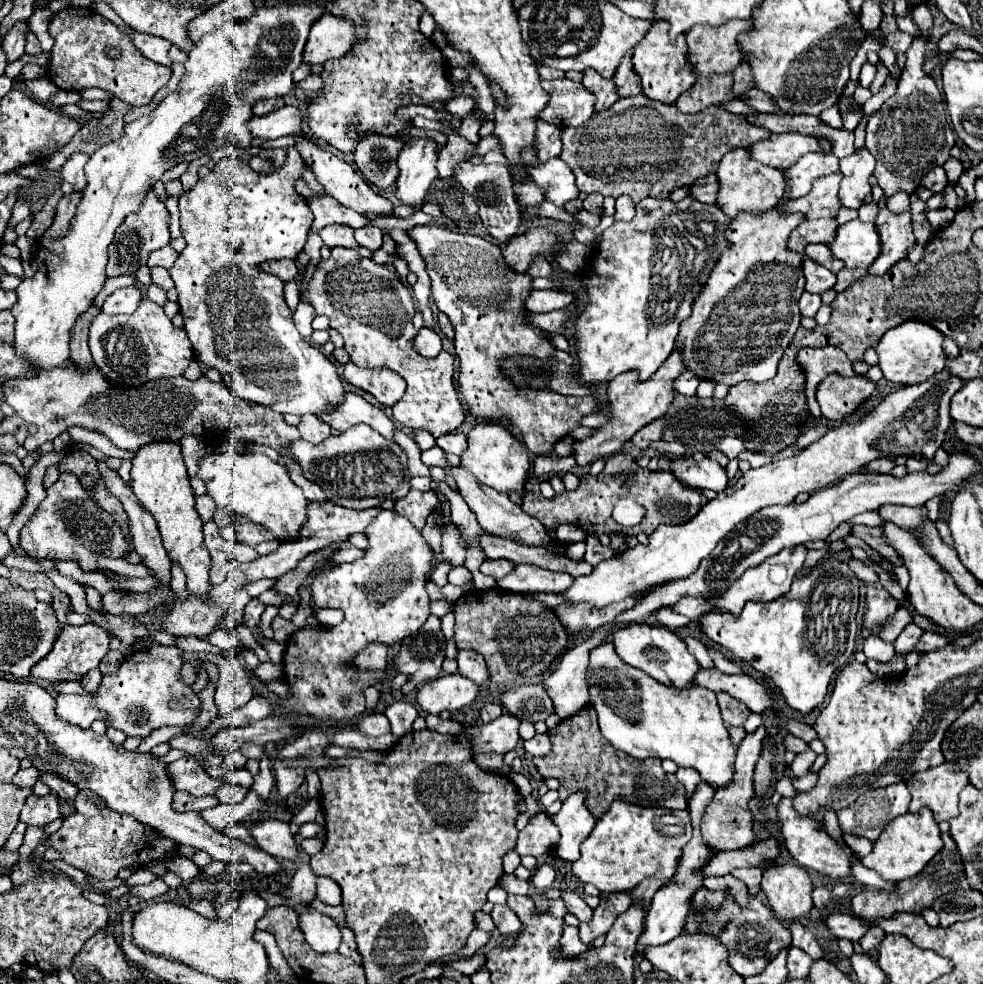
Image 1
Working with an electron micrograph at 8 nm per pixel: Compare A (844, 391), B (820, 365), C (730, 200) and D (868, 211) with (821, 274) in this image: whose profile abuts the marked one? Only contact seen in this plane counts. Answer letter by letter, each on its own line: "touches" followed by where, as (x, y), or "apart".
A: apart
B: apart
C: apart
D: apart

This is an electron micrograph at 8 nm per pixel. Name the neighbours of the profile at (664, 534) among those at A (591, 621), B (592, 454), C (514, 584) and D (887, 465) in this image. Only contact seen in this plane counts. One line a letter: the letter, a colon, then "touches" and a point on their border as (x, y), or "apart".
A: touches (605, 604)
B: apart
C: touches (569, 586)
D: touches (875, 459)

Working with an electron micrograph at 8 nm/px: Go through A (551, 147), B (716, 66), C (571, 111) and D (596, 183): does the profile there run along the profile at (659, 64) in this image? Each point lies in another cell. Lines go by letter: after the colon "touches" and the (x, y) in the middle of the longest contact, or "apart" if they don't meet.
A: apart
B: touches (686, 57)
C: apart
D: touches (656, 100)

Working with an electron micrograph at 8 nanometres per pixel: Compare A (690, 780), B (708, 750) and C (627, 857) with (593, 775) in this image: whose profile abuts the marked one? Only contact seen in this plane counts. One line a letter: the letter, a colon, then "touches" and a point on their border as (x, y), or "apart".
A: touches (684, 787)
B: touches (612, 744)
C: touches (641, 805)

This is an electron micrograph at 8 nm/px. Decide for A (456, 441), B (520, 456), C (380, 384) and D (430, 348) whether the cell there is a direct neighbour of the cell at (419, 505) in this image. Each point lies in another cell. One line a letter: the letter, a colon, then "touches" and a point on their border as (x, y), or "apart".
A: apart
B: apart
C: apart
D: apart

